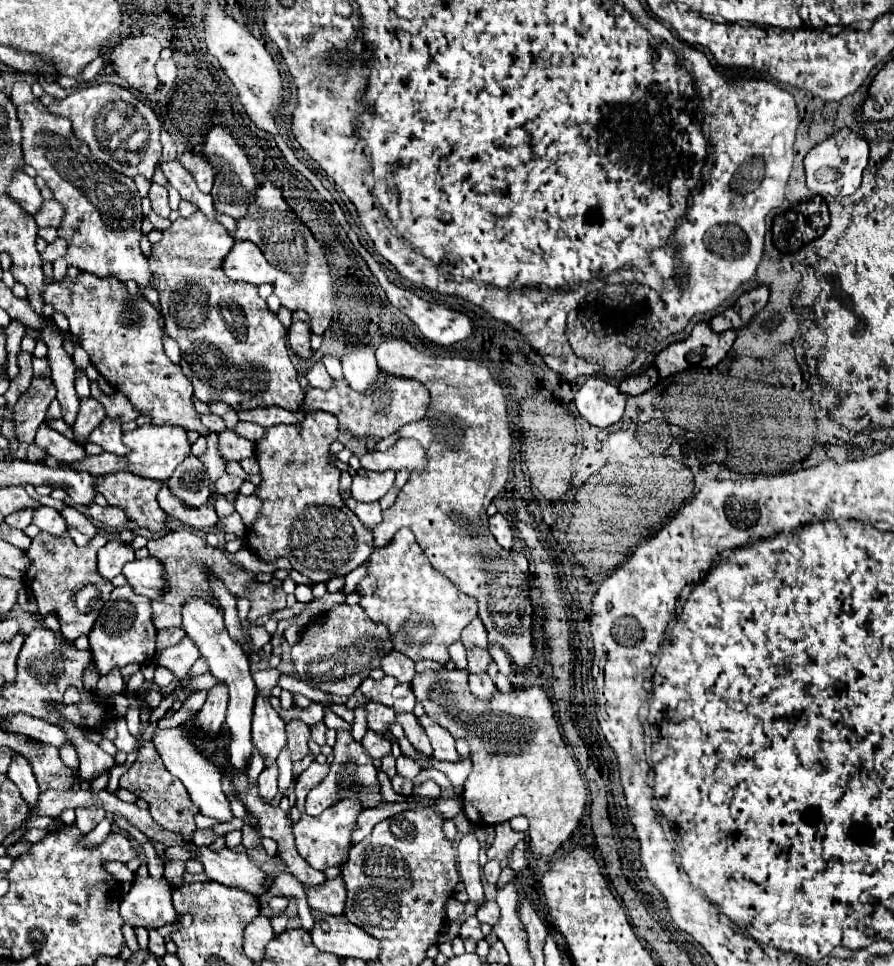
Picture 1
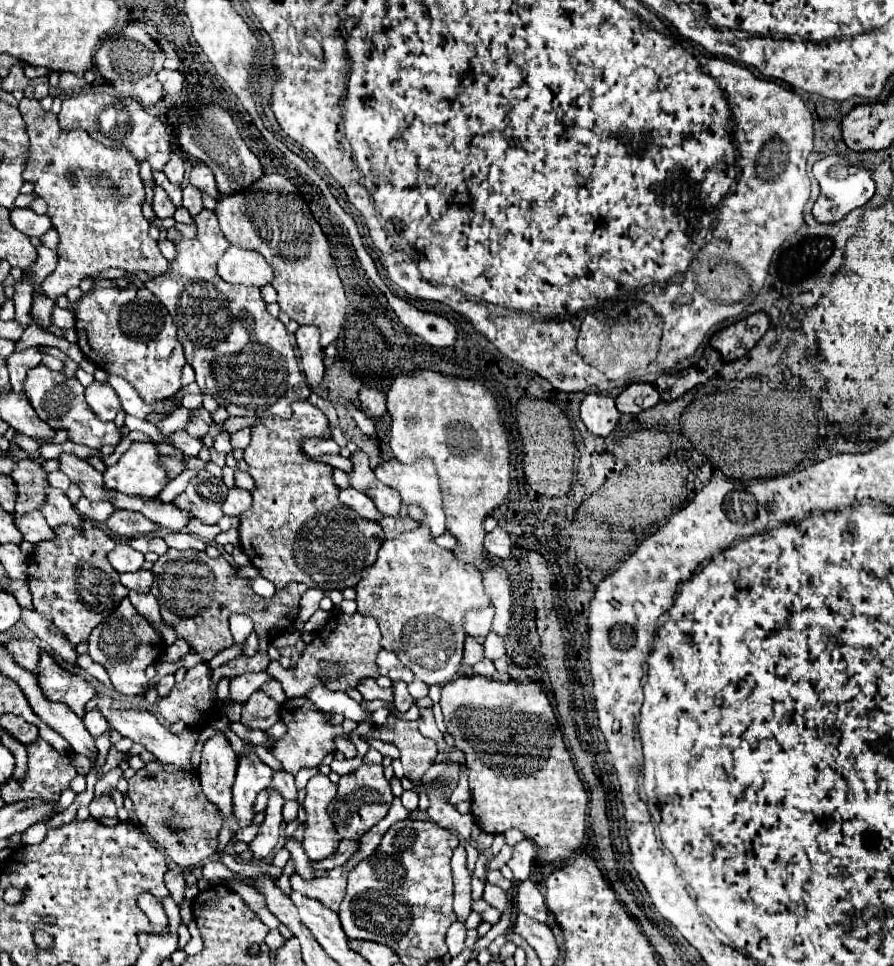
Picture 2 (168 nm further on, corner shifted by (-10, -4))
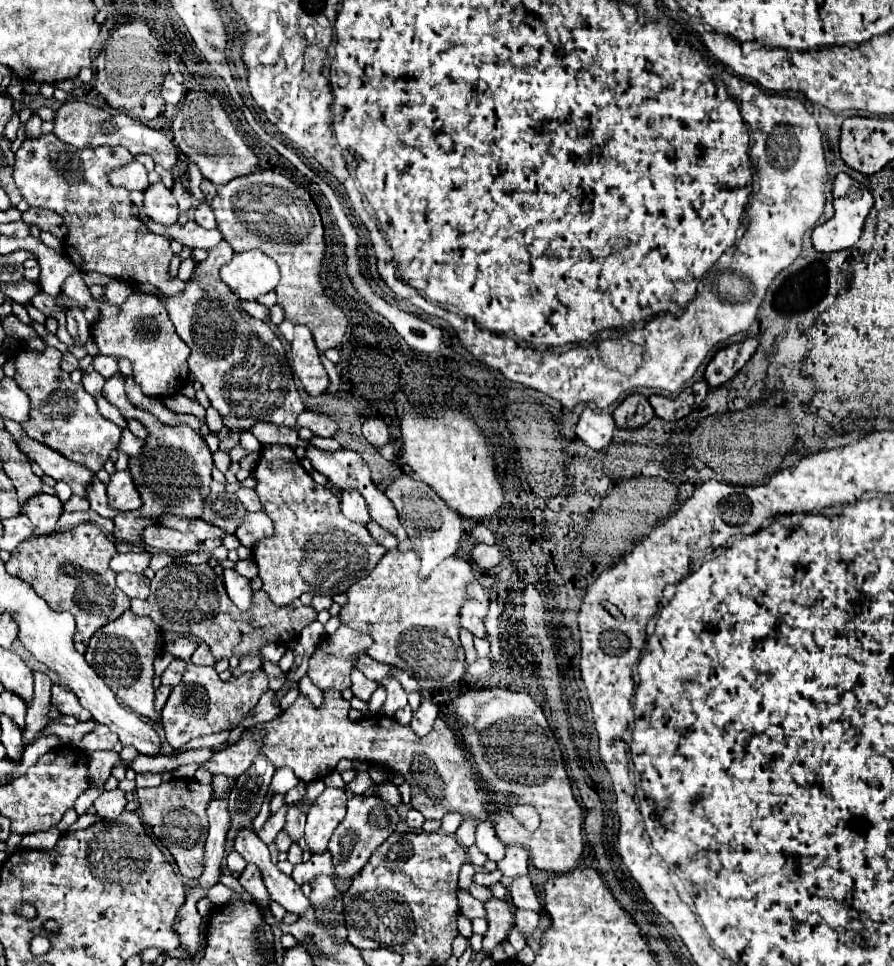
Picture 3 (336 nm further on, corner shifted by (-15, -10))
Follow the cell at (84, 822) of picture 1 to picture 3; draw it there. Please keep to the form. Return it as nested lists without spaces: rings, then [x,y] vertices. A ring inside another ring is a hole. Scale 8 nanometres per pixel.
[[[114,788],[110,792],[102,792],[94,802],[98,816],[104,820],[114,820],[126,806],[126,794],[120,788]]]

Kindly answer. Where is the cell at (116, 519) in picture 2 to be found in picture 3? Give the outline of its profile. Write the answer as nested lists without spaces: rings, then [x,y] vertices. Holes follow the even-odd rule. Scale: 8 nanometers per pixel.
[[[148,526],[148,530],[144,530],[144,544],[174,556],[198,552],[202,548],[202,542],[194,534],[182,534],[164,526]]]

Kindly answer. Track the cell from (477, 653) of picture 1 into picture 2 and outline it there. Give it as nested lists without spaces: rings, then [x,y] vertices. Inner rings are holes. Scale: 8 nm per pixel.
[[[467,636],[467,640],[465,640],[465,656],[463,656],[463,660],[465,660],[469,666],[475,666],[475,664],[481,662],[483,658],[485,658],[485,648],[483,648],[483,644],[479,644],[475,638]]]

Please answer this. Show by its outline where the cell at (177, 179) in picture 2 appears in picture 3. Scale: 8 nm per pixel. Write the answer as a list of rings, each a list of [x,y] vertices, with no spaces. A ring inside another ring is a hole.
[[[176,180],[176,182],[174,182],[172,192],[174,192],[174,198],[178,200],[180,212],[188,212],[188,210],[192,208],[192,196],[190,196],[190,192],[182,186],[182,180]]]

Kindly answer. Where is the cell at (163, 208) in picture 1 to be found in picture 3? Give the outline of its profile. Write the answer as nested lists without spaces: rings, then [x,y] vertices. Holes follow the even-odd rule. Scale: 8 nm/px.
[[[156,182],[156,184],[150,184],[148,190],[144,192],[144,202],[142,202],[142,212],[158,222],[158,224],[164,224],[164,226],[172,226],[176,224],[178,220],[178,204],[172,196],[172,192],[162,184],[162,182]]]

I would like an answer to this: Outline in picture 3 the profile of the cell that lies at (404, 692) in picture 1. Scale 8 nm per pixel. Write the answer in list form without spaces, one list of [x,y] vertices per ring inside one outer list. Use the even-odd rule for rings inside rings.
[[[384,678],[380,682],[376,682],[380,688],[386,690],[386,702],[382,706],[382,714],[386,716],[394,716],[396,710],[404,708],[408,704],[408,698],[406,698],[406,692],[402,690],[402,686],[398,684],[396,678]]]

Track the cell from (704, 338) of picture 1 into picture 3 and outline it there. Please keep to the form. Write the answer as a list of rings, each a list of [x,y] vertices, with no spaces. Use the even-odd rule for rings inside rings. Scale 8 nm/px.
[[[696,382],[692,388],[684,390],[680,396],[672,400],[664,396],[650,396],[648,402],[654,408],[654,414],[660,416],[662,420],[680,420],[688,416],[694,408],[698,408],[698,404],[704,400],[706,394],[708,394],[706,382]]]

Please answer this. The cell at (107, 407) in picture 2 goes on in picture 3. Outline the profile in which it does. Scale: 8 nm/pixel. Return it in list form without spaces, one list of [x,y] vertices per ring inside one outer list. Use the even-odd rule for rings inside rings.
[[[118,372],[104,384],[104,398],[114,404],[124,418],[136,418],[144,424],[144,428],[150,434],[150,446],[144,446],[144,450],[138,456],[130,458],[130,474],[132,482],[142,498],[142,508],[132,510],[128,514],[116,514],[114,518],[114,530],[112,536],[120,542],[132,542],[138,544],[142,540],[142,530],[150,524],[158,524],[158,520],[166,514],[180,516],[180,518],[202,518],[202,506],[206,498],[210,496],[210,482],[212,482],[212,452],[206,446],[204,438],[198,436],[190,426],[178,424],[178,426],[166,426],[156,416],[152,416],[146,410],[140,410],[130,404],[124,392],[124,376]]]

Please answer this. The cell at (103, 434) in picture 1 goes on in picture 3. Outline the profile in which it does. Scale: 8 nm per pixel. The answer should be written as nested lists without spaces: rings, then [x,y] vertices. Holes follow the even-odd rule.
[[[16,344],[10,350],[16,350],[14,380],[30,398],[30,414],[28,420],[22,424],[26,436],[60,452],[76,464],[84,464],[94,474],[102,470],[110,452],[120,442],[120,428],[114,422],[106,420],[98,412],[94,396],[88,394],[82,384],[74,384],[70,380],[70,374],[60,368],[62,352],[52,346],[36,352],[24,344]]]

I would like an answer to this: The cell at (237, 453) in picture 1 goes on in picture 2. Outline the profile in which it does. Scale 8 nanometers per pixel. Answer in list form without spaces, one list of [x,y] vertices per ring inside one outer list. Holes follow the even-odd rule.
[[[243,428],[243,430],[235,432],[235,434],[231,434],[231,446],[233,446],[233,450],[237,450],[237,448],[245,450],[247,444],[249,444],[249,436],[251,436],[249,428]]]

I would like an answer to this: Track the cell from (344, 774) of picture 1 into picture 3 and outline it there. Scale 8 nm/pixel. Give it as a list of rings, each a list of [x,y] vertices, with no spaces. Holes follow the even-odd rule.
[[[354,796],[352,800],[348,800],[348,814],[340,822],[340,826],[334,830],[328,844],[328,852],[332,854],[332,864],[334,864],[334,876],[348,878],[348,880],[354,878],[364,868],[370,854],[382,842],[386,842],[386,838],[394,832],[398,820],[400,816],[396,808],[380,800],[378,796]]]

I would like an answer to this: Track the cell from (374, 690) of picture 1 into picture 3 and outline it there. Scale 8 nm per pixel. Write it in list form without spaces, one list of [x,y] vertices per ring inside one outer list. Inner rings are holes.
[[[352,670],[350,676],[352,676],[352,686],[350,686],[350,690],[356,694],[356,698],[368,702],[370,694],[376,690],[376,682],[364,678],[364,674],[360,674],[360,670]]]

